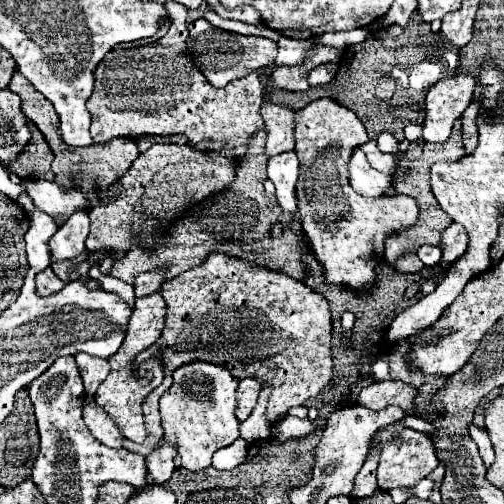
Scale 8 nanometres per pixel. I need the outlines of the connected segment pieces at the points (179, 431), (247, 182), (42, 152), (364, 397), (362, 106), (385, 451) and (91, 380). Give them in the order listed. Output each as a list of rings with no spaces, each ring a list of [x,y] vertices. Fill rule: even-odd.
[[[189,362],[173,372],[173,384],[161,396],[161,420],[163,420],[165,438],[179,440],[179,454],[175,458],[175,464],[179,468],[187,468],[193,472],[203,470],[203,468],[211,466],[211,458],[219,448],[225,448],[239,438],[239,424],[241,422],[235,416],[237,384],[239,384],[239,380],[233,378],[227,368],[221,368],[217,364],[209,364],[209,362]]]
[[[263,126],[249,140],[249,148],[237,164],[237,176],[225,190],[193,204],[183,216],[179,216],[163,236],[155,238],[153,252],[147,252],[147,248],[133,246],[133,250],[129,250],[127,256],[117,260],[109,276],[133,284],[133,278],[139,272],[167,266],[167,278],[171,278],[177,276],[179,272],[185,272],[205,262],[205,256],[213,252],[225,252],[227,256],[237,256],[249,264],[283,272],[295,280],[303,280],[307,276],[307,266],[303,264],[301,254],[303,248],[309,246],[309,240],[305,236],[289,232],[291,226],[281,226],[285,230],[281,238],[269,236],[269,228],[281,222],[283,212],[281,206],[277,204],[275,194],[267,194],[263,188],[263,182],[267,180],[267,160],[269,158],[265,156],[265,126]]]
[[[31,120],[27,122],[27,126],[31,130],[29,144],[25,146],[25,150],[21,150],[21,156],[17,156],[15,162],[5,164],[5,168],[21,176],[23,180],[37,180],[37,178],[53,180],[53,172],[51,172],[53,152],[45,142],[43,134],[37,130],[37,126]]]
[[[387,380],[387,382],[377,382],[373,386],[363,388],[359,396],[359,404],[371,410],[381,410],[389,404],[395,404],[403,408],[407,414],[411,414],[415,396],[417,396],[417,390],[413,386],[397,380]]]
[[[411,18],[405,26],[393,24],[371,30],[361,44],[345,48],[337,76],[329,84],[309,88],[305,92],[275,90],[273,98],[291,108],[305,108],[317,98],[333,98],[357,114],[373,140],[381,132],[389,132],[403,140],[403,128],[407,124],[421,124],[421,116],[425,116],[423,104],[429,88],[443,78],[455,76],[457,70],[459,48],[443,40],[441,34],[431,32],[427,22]]]
[[[391,424],[385,430],[375,434],[373,444],[375,444],[377,436],[379,436],[381,446],[383,446],[381,458],[379,458],[379,468],[377,468],[377,484],[379,484],[381,490],[391,490],[391,488],[397,488],[397,486],[413,486],[419,480],[423,480],[425,476],[429,476],[439,466],[439,458],[437,458],[437,452],[435,452],[435,446],[433,446],[433,440],[431,440],[429,434],[423,434],[423,432],[417,432],[417,430],[411,430],[411,428],[399,428],[399,426]]]
[[[77,354],[75,362],[79,366],[79,374],[83,378],[83,386],[85,386],[85,394],[87,396],[95,396],[99,384],[107,378],[109,374],[109,362],[103,358],[95,358],[89,354]]]

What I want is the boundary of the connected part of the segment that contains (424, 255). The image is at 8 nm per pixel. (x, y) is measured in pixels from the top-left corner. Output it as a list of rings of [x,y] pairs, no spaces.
[[[423,246],[423,248],[417,248],[417,256],[425,266],[435,266],[441,260],[441,248]]]

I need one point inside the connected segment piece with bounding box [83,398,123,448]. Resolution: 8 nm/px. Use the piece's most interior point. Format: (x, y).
(101, 426)

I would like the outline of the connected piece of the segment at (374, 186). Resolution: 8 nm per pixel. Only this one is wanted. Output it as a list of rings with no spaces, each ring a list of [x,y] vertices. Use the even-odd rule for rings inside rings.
[[[359,148],[353,150],[353,158],[349,158],[347,170],[349,170],[349,184],[361,196],[381,196],[391,186],[391,178],[373,170]]]

